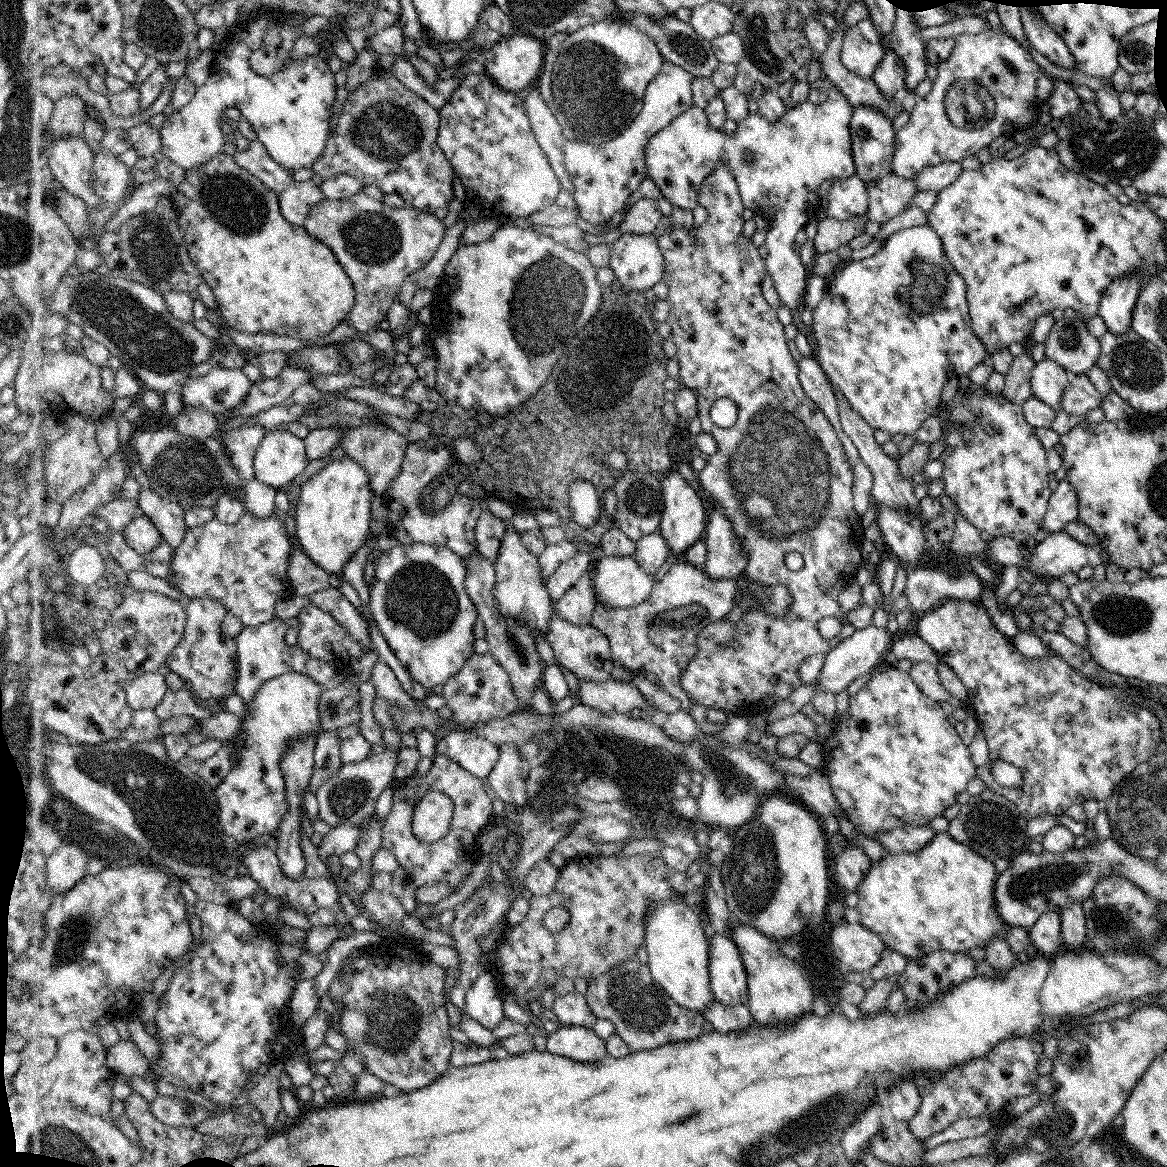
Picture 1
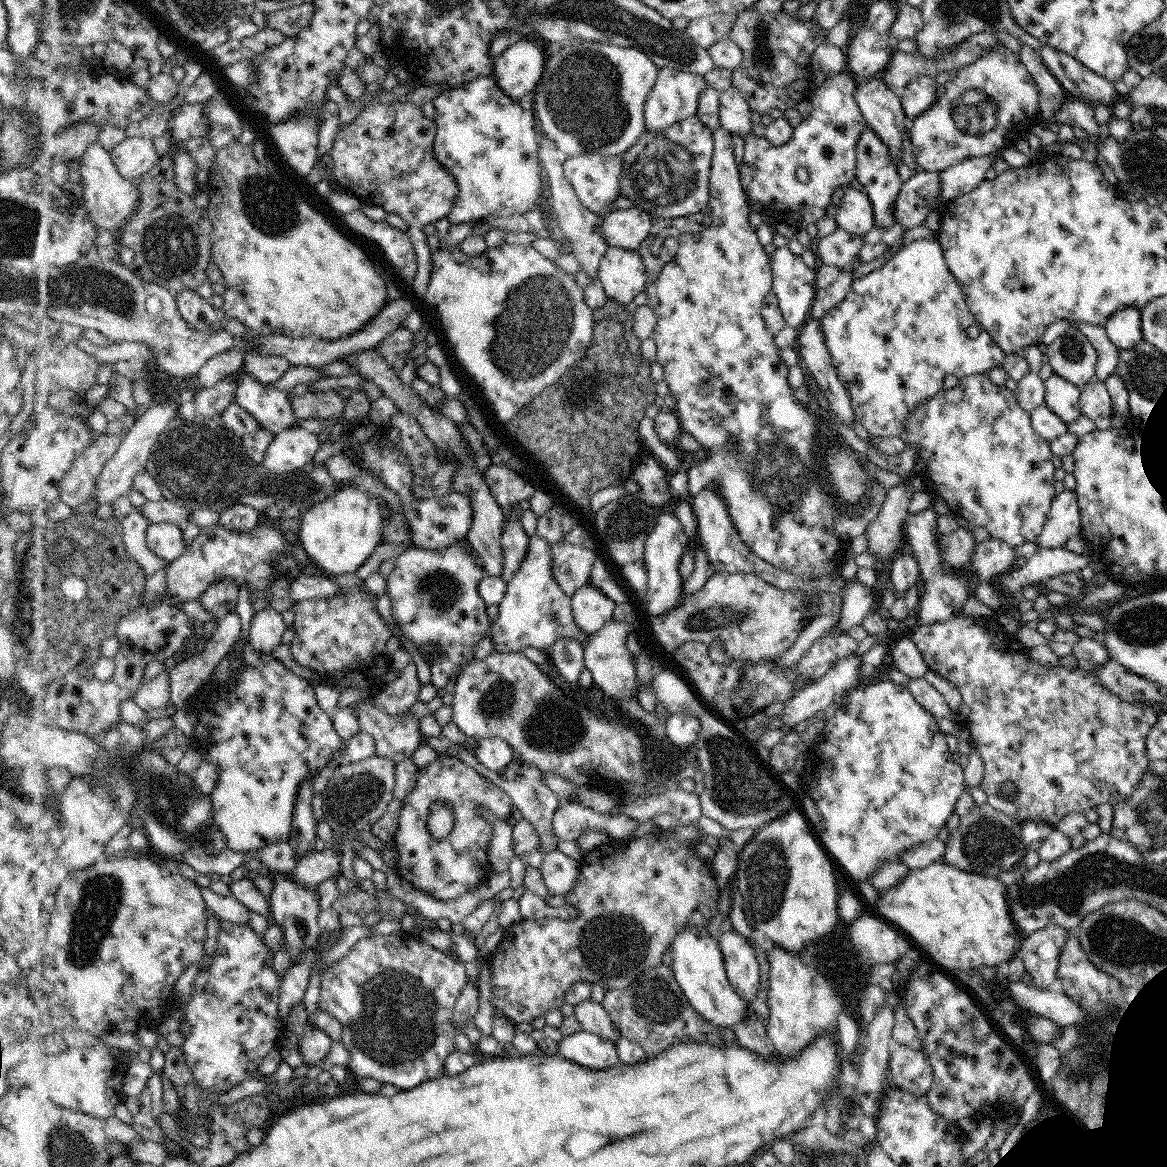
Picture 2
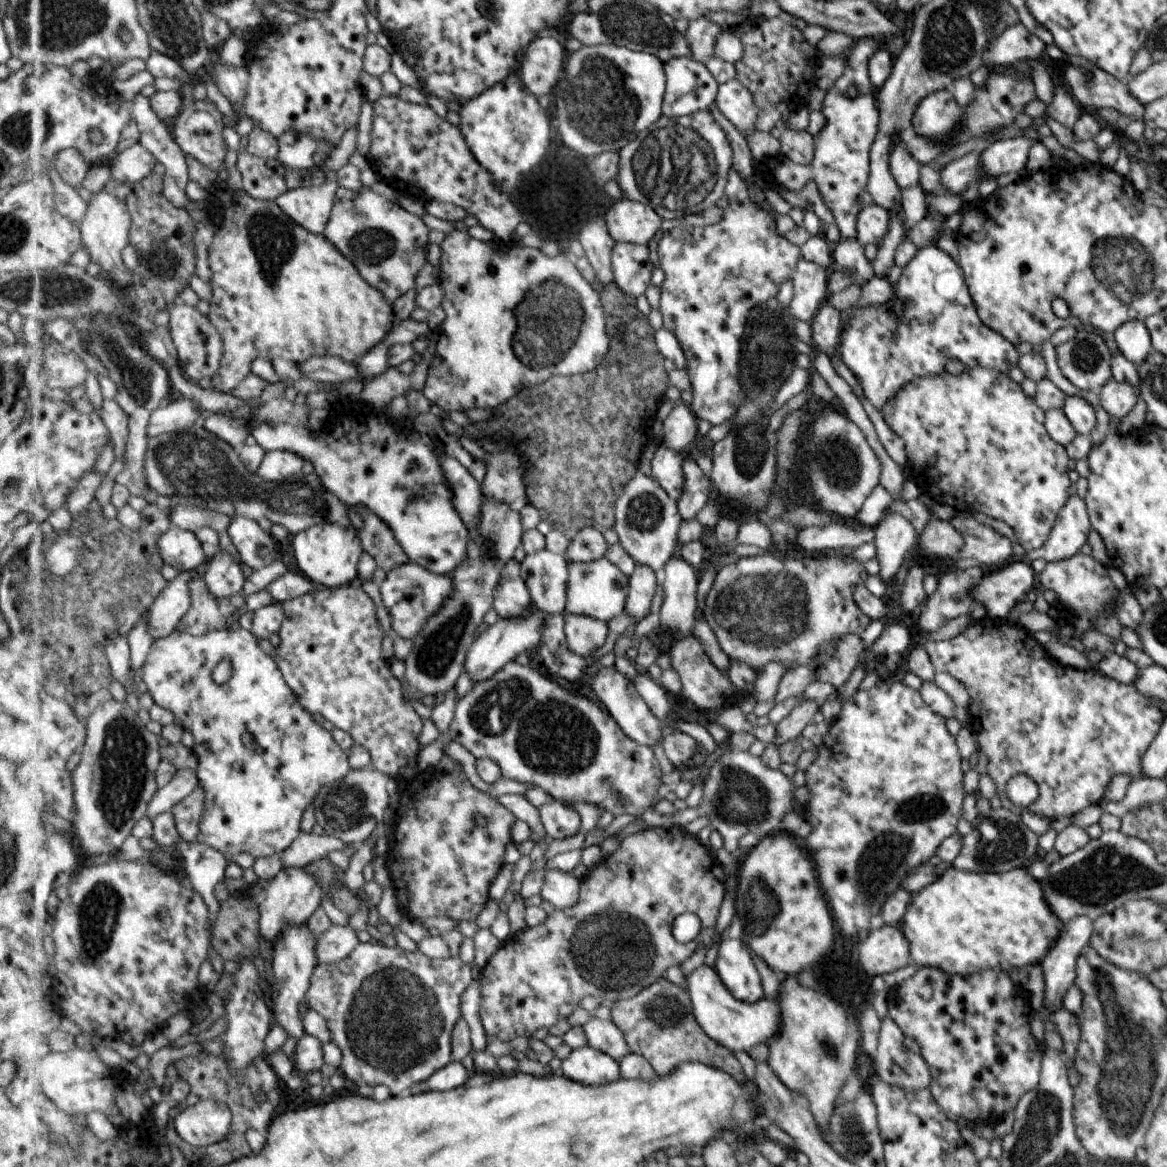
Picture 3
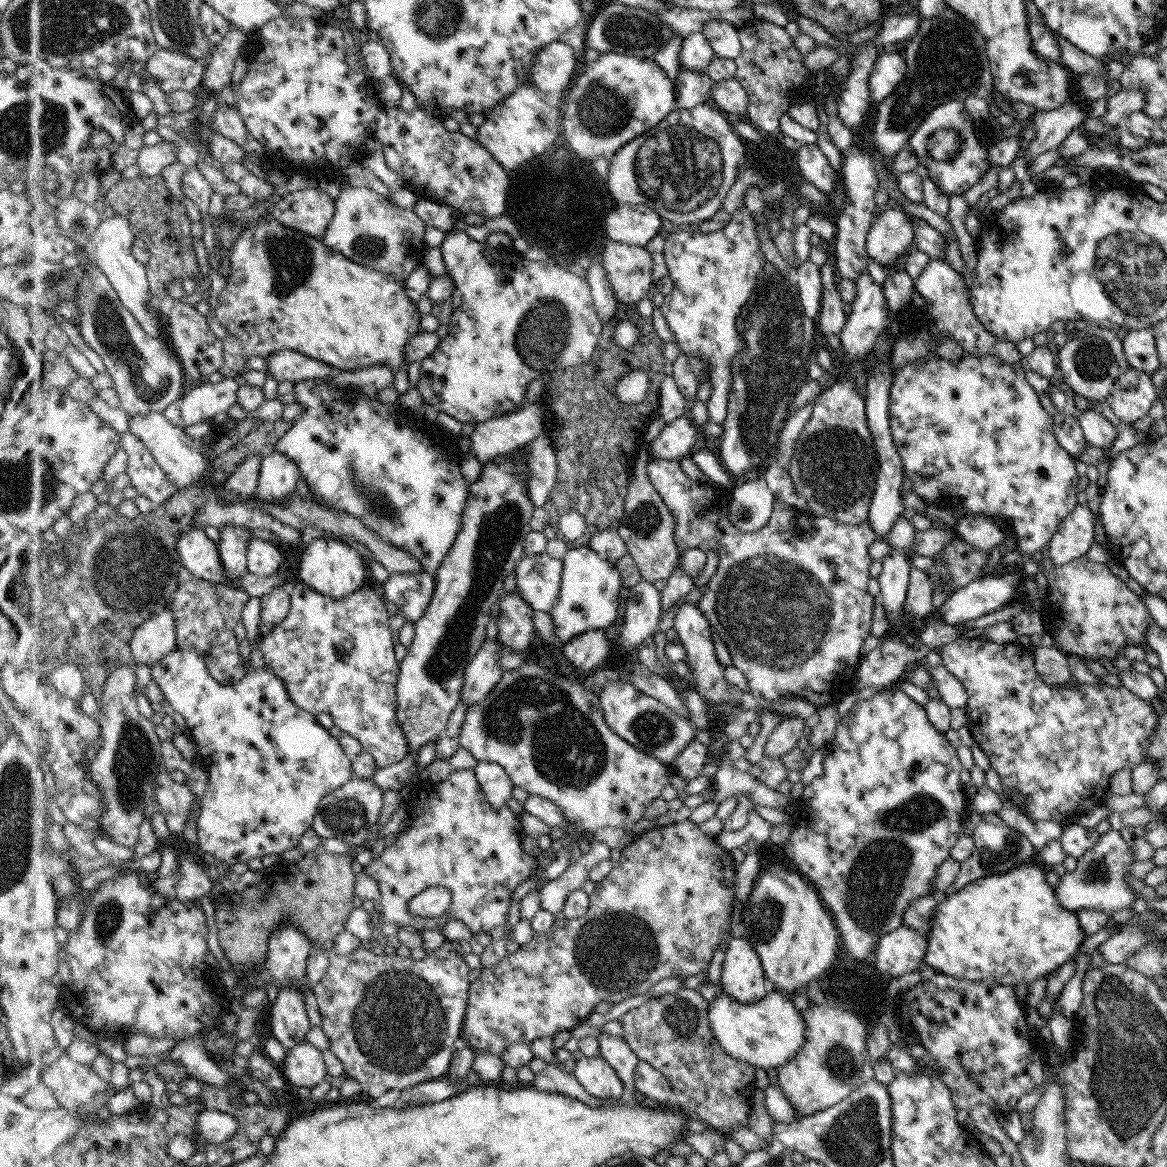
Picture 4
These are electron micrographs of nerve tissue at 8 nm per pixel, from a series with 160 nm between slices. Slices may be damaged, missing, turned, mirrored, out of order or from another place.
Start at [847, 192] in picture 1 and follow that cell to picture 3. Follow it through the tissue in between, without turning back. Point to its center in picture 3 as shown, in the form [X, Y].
[872, 224]

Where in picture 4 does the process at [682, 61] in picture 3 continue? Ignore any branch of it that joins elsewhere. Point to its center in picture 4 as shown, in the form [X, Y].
[694, 88]

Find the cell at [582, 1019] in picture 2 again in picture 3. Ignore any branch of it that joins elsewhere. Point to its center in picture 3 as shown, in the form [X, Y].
[605, 1035]

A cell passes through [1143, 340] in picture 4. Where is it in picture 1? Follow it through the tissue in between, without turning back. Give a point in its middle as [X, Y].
[1117, 307]

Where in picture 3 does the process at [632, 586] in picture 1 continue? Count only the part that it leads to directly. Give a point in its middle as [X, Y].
[598, 589]

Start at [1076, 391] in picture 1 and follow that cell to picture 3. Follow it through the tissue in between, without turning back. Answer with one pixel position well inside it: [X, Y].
[1117, 398]

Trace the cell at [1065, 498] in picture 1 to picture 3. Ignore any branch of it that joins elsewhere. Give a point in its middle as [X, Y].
[1071, 531]

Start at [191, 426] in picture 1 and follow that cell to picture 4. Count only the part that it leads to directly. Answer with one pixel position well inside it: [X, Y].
[288, 291]

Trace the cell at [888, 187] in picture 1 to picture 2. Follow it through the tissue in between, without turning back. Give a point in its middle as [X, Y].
[915, 205]

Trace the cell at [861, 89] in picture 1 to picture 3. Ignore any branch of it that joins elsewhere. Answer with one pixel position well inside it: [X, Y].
[905, 169]

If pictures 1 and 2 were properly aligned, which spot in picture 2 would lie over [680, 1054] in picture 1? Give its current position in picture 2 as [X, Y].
[686, 1049]

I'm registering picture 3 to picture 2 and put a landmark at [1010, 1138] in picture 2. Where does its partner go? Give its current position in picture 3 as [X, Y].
[998, 1148]

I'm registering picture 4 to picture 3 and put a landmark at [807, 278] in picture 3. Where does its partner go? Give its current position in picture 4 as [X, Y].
[807, 278]

